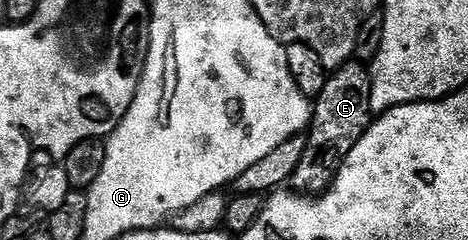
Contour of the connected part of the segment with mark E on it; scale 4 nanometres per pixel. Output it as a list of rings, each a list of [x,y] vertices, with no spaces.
[[[352,59],[328,76],[325,91],[314,98],[305,155],[297,171],[293,171],[290,188],[304,195],[326,193],[327,188],[335,182],[335,172],[349,151],[357,147],[361,135],[365,135],[372,120],[371,74],[366,64]]]

